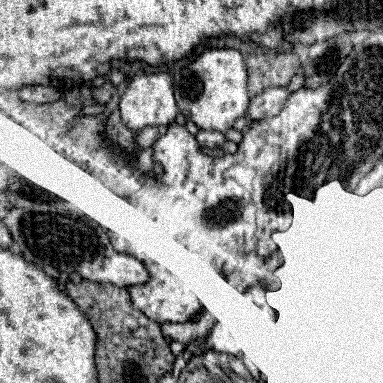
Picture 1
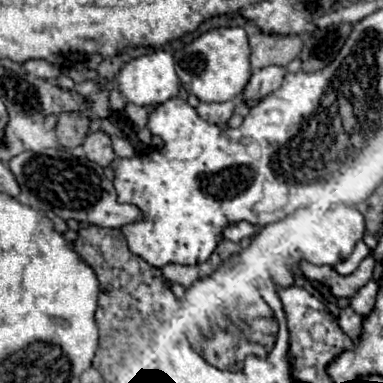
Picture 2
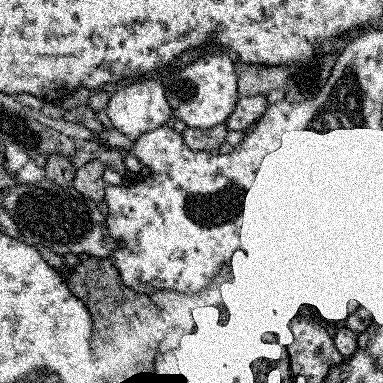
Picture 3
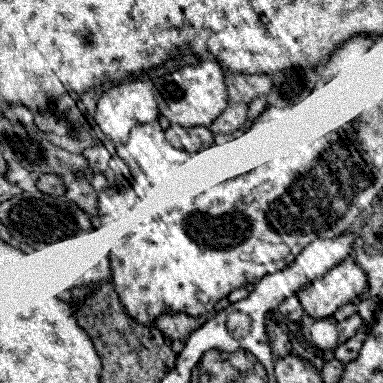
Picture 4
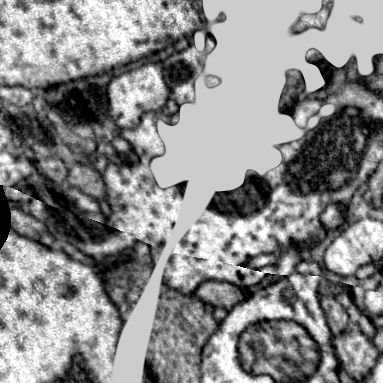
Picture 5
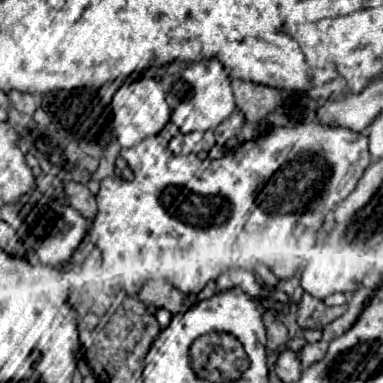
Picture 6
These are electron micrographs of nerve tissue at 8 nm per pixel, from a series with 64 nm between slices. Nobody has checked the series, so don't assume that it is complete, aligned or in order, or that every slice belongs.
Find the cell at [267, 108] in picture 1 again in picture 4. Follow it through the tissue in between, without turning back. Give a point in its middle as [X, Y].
[236, 115]

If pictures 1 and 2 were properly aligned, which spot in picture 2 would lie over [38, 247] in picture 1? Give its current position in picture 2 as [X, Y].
[42, 190]

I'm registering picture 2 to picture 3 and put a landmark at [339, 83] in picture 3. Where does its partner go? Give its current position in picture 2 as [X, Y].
[350, 61]

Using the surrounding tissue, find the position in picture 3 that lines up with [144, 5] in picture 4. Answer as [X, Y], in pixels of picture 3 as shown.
[153, 1]

